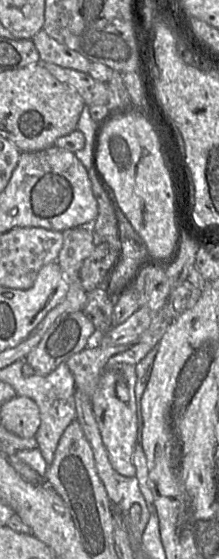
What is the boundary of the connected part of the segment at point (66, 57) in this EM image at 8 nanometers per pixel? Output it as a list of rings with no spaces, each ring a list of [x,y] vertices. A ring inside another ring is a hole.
[[[44,30],[35,34],[31,40],[39,52],[40,62],[49,62],[81,72],[88,72],[93,64],[81,53],[58,42]]]

